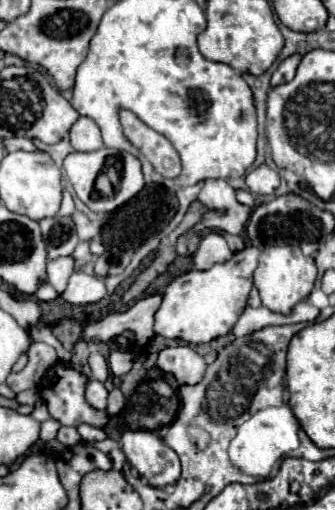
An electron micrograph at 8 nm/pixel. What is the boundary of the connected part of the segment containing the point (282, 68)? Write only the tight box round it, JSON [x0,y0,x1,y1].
[272,54,302,86]

